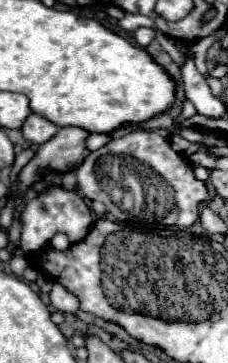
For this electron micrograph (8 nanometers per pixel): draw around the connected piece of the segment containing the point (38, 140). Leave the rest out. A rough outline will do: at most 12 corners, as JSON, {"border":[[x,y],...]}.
{"border":[[31,113],[21,127],[23,137],[41,145],[59,127],[37,113]]}

